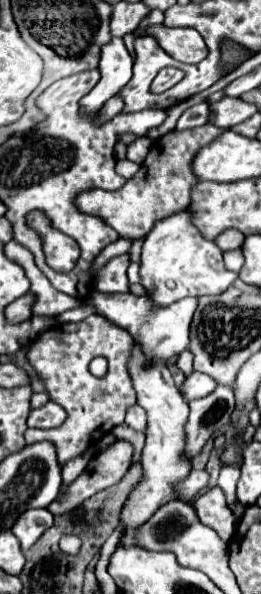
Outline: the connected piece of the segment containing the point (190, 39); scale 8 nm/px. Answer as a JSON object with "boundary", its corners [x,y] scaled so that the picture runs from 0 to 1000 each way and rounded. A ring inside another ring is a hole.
{"boundary":[[[586,42],[563,49],[563,59],[586,59],[617,82],[693,106],[762,106],[770,99],[793,96],[793,76],[747,49],[724,45],[655,49],[625,42]]]}

